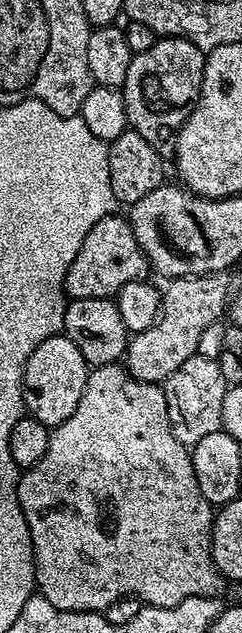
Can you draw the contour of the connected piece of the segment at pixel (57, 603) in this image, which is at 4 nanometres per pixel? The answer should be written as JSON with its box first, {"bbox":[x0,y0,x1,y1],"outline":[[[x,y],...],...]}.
{"bbox":[16,363,226,612],"outline":[[[111,363],[91,368],[88,372],[88,384],[82,393],[82,401],[78,401],[78,409],[62,425],[51,428],[50,445],[46,445],[46,457],[38,461],[38,465],[27,468],[16,485],[18,501],[22,513],[26,517],[26,525],[32,538],[32,555],[36,559],[36,587],[50,605],[60,611],[98,611],[103,612],[114,601],[135,597],[141,604],[149,607],[169,607],[178,605],[178,601],[186,601],[186,597],[219,596],[220,590],[226,586],[226,580],[212,560],[212,520],[214,507],[202,497],[202,489],[198,489],[198,477],[194,477],[192,453],[189,448],[174,437],[170,429],[170,417],[166,409],[166,397],[163,386],[155,383],[138,381],[127,366]]]}

